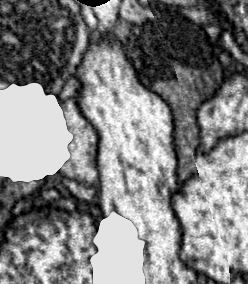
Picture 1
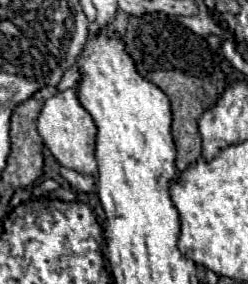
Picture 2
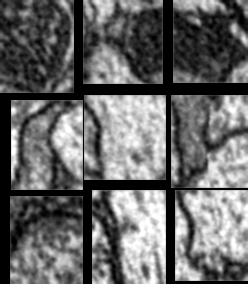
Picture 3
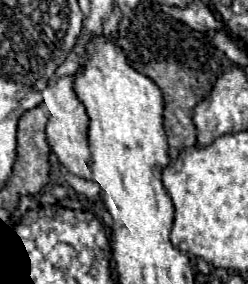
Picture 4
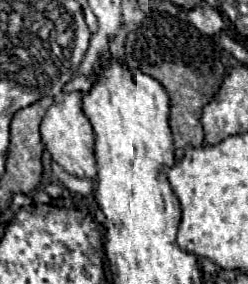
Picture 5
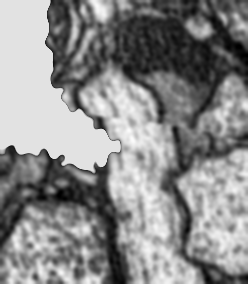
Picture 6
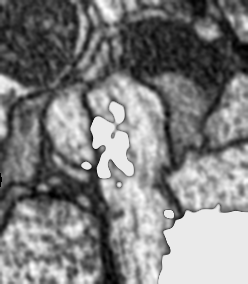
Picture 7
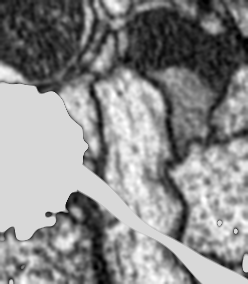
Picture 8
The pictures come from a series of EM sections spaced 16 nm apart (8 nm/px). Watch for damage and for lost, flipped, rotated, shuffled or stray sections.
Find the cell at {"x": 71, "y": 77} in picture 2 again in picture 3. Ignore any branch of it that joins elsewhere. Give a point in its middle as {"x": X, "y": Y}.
{"x": 66, "y": 85}

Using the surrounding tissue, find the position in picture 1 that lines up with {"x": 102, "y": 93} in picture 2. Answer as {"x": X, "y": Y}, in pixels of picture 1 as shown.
{"x": 103, "y": 102}

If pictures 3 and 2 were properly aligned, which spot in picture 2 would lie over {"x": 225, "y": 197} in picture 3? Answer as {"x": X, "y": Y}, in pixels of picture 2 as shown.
{"x": 217, "y": 210}

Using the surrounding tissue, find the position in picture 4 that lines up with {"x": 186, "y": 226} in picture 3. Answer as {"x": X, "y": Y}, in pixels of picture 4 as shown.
{"x": 168, "y": 210}

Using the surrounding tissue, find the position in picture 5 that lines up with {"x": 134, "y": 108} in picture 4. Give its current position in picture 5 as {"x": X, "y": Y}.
{"x": 141, "y": 109}

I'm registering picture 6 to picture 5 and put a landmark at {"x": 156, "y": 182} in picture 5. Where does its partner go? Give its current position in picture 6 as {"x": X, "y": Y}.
{"x": 164, "y": 191}

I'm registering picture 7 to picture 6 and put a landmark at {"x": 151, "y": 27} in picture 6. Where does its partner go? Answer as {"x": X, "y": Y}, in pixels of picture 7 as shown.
{"x": 159, "y": 28}

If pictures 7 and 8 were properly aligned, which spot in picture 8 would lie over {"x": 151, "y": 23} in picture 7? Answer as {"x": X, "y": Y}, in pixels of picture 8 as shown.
{"x": 158, "y": 13}

